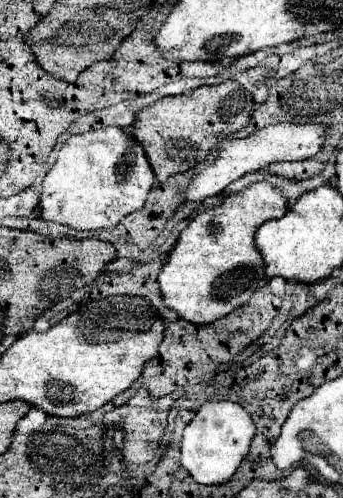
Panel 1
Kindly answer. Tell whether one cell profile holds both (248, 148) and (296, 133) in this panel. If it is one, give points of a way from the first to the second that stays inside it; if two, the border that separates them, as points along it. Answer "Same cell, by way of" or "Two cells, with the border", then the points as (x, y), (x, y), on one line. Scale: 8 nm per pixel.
Same cell, by way of (274, 146)

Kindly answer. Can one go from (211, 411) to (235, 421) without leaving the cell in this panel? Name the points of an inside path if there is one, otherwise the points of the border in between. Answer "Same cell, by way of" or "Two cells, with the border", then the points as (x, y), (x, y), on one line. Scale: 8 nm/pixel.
Same cell, by way of (221, 417)

